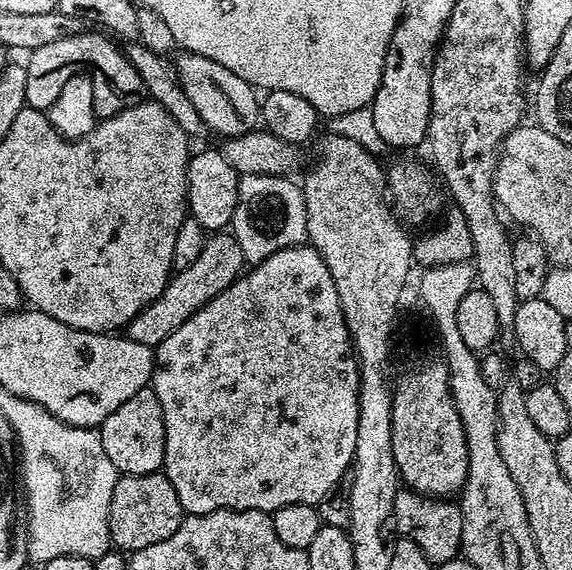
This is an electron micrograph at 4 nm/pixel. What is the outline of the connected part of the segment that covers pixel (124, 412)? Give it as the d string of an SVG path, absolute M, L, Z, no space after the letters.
M151 388L135 392L129 400L107 416L99 427L103 452L115 464L118 475L155 474L165 465L165 421L159 396Z

